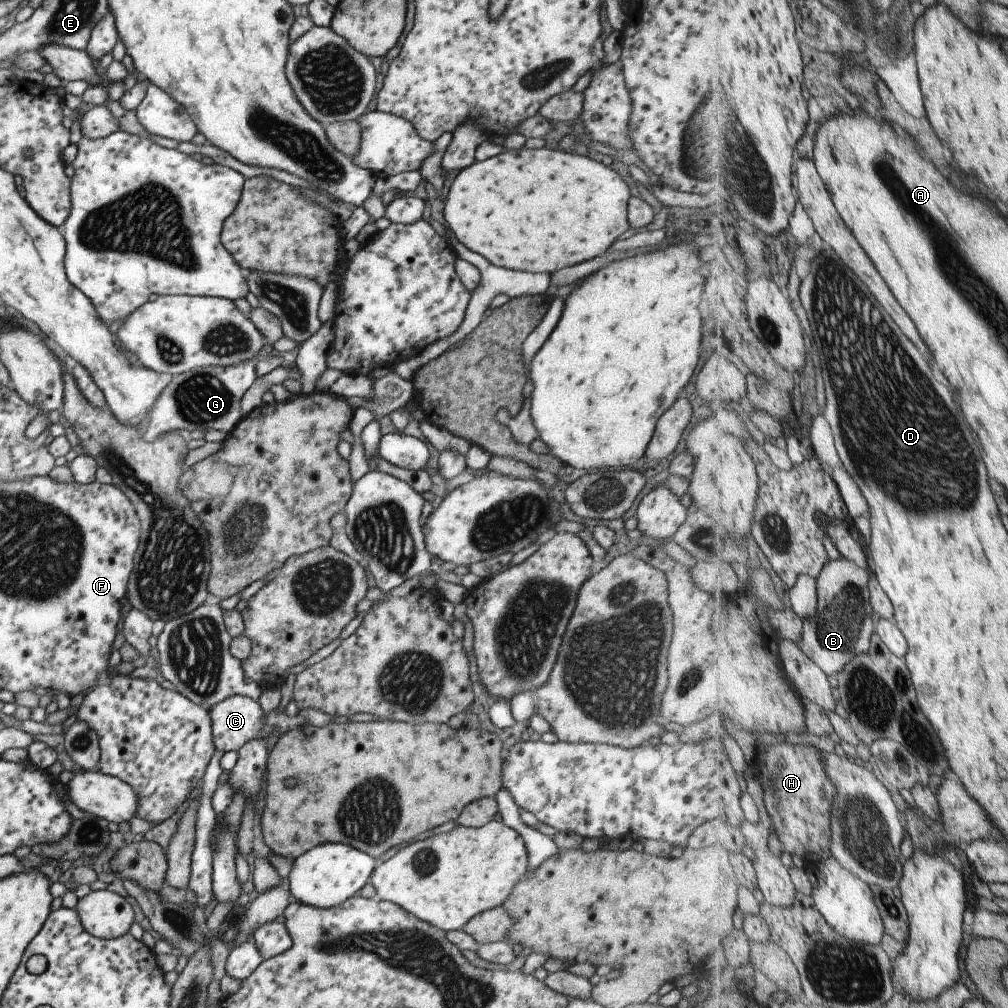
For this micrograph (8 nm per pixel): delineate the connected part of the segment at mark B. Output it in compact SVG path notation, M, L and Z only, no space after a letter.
M843 557L830 560L815 578L817 613L804 620L802 642L797 644L827 675L838 676L857 654L870 650L875 633L870 576L869 570Z

